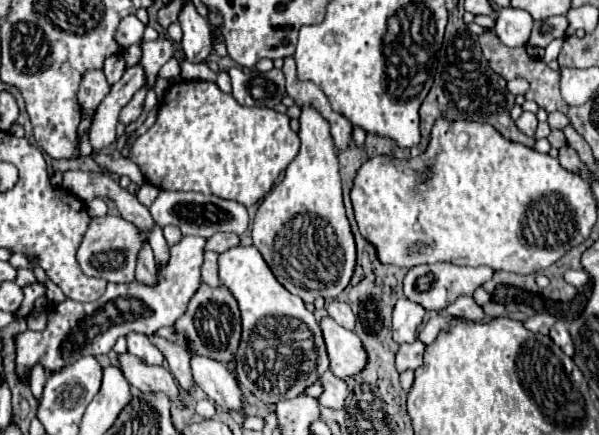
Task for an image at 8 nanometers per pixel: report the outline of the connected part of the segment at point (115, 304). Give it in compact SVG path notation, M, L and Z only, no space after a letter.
M182 237L182 241L170 247L170 265L158 269L158 285L130 285L108 283L106 293L92 303L78 303L66 299L58 305L58 311L50 311L46 331L24 331L16 337L16 365L20 375L24 375L34 361L42 361L46 371L62 369L82 355L102 355L108 353L116 339L128 335L130 331L156 333L160 327L172 327L176 319L186 311L190 297L202 285L200 267L204 263L206 237Z

